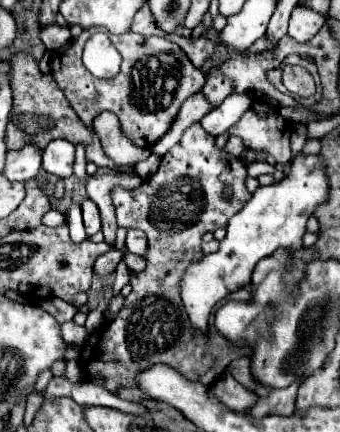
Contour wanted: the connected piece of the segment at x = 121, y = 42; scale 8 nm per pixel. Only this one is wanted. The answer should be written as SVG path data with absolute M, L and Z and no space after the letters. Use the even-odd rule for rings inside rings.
M84 29L78 39L70 39L64 47L52 53L52 75L70 101L72 109L84 121L86 127L92 127L92 119L100 111L112 111L118 115L124 133L138 147L152 147L174 123L180 105L186 97L200 91L206 83L206 77L200 69L192 65L188 55L166 37L158 35L136 35L132 31L124 35L112 35L104 31L114 47L122 55L122 69L114 79L98 79L82 63L82 49L88 35L94 35L98 29Z

